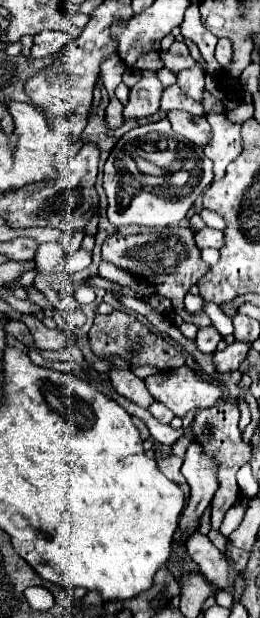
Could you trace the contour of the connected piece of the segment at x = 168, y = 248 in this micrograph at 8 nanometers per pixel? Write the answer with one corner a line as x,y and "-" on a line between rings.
165,227
165,229
145,229
137,235
109,235
103,243
103,259
121,267
135,279
147,279
149,285
155,287
158,295
171,299
174,311
185,321
195,323
199,327
211,325
211,319
205,313
189,313
185,311
183,299
190,287
207,273
209,265
201,259
201,251
195,245
193,231
189,227

